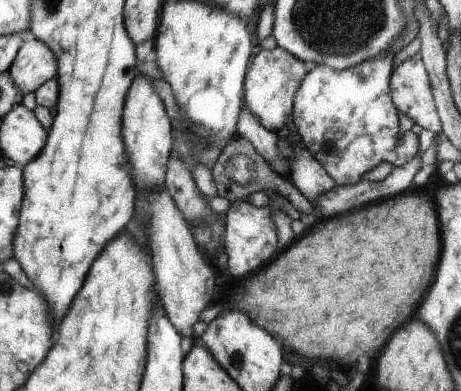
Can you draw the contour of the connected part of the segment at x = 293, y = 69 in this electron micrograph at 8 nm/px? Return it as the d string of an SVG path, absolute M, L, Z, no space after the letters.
M278 46L271 50L260 48L258 53L254 54L250 67L246 69L245 105L266 131L277 132L288 121L293 112L294 93L314 66L306 61L300 61L292 53Z

